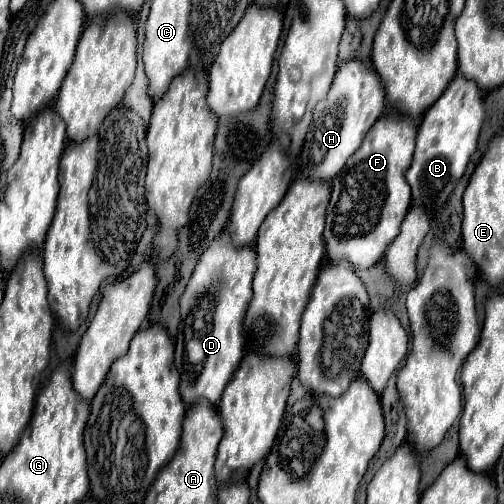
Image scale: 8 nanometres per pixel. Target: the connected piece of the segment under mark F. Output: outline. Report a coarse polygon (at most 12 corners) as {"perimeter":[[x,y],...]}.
{"perimeter":[[382,115],[330,183],[326,251],[368,269],[410,209],[416,123]]}

